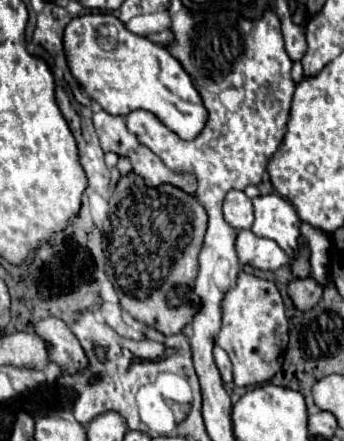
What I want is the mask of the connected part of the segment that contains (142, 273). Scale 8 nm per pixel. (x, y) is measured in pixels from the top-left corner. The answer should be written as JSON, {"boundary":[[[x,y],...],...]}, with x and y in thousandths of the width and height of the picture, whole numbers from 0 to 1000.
{"boundary":[[[378,392],[355,401],[326,433],[308,492],[308,619],[349,673],[355,701],[395,728],[477,760],[523,755],[581,705],[564,633],[576,624],[576,574],[605,515],[593,469],[576,451],[506,420],[436,429],[419,420],[413,401]]]}

